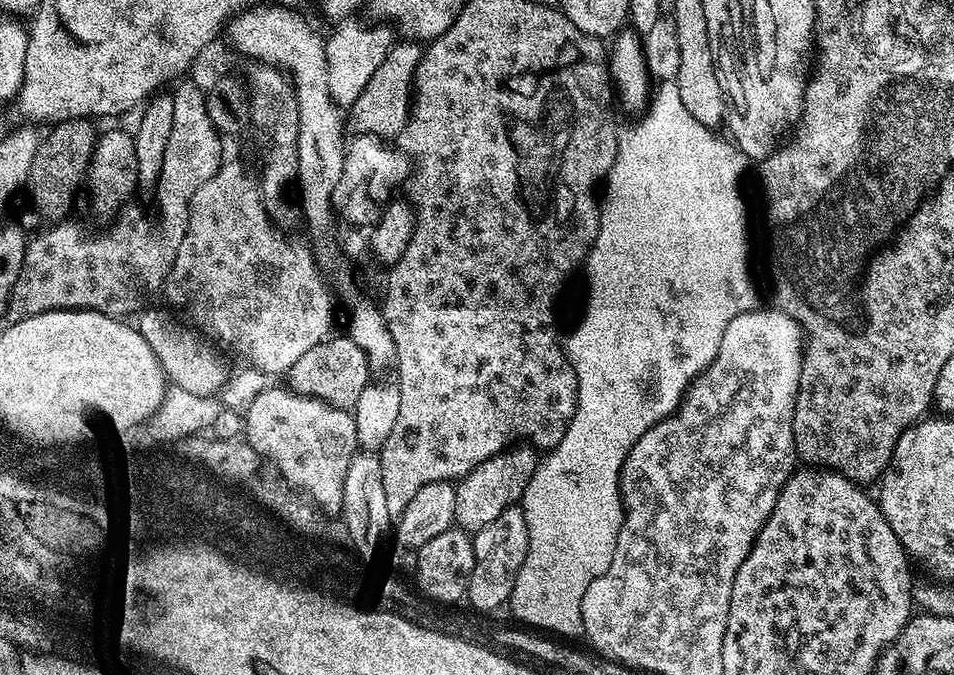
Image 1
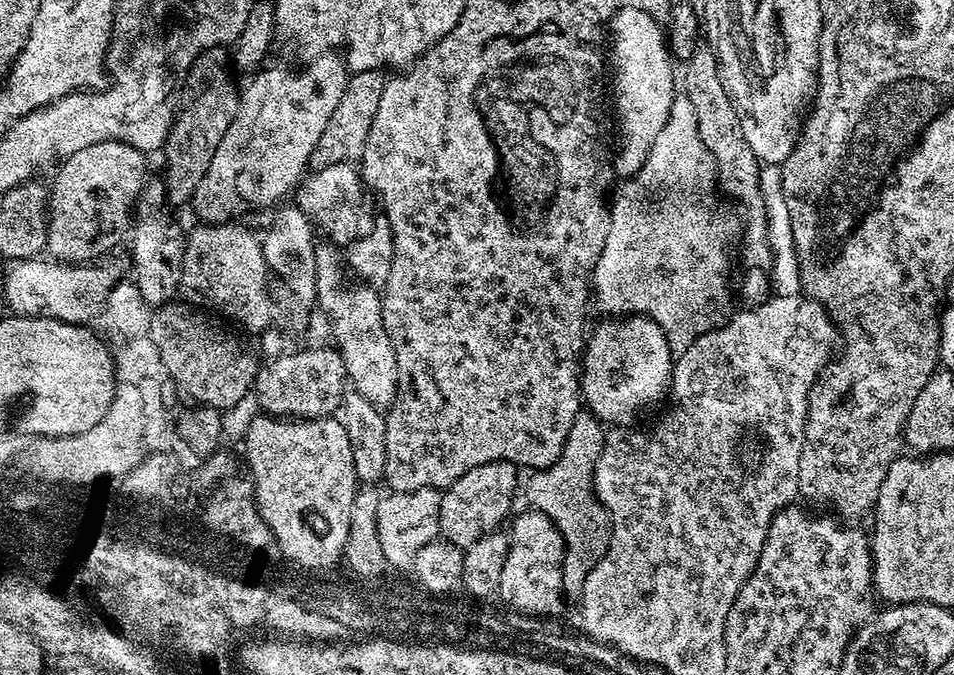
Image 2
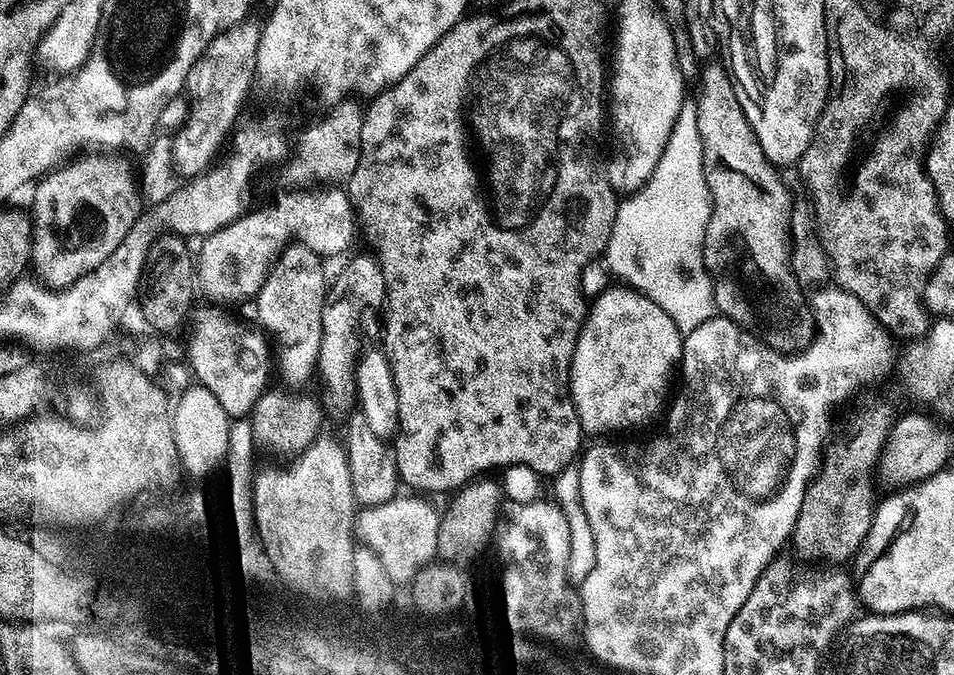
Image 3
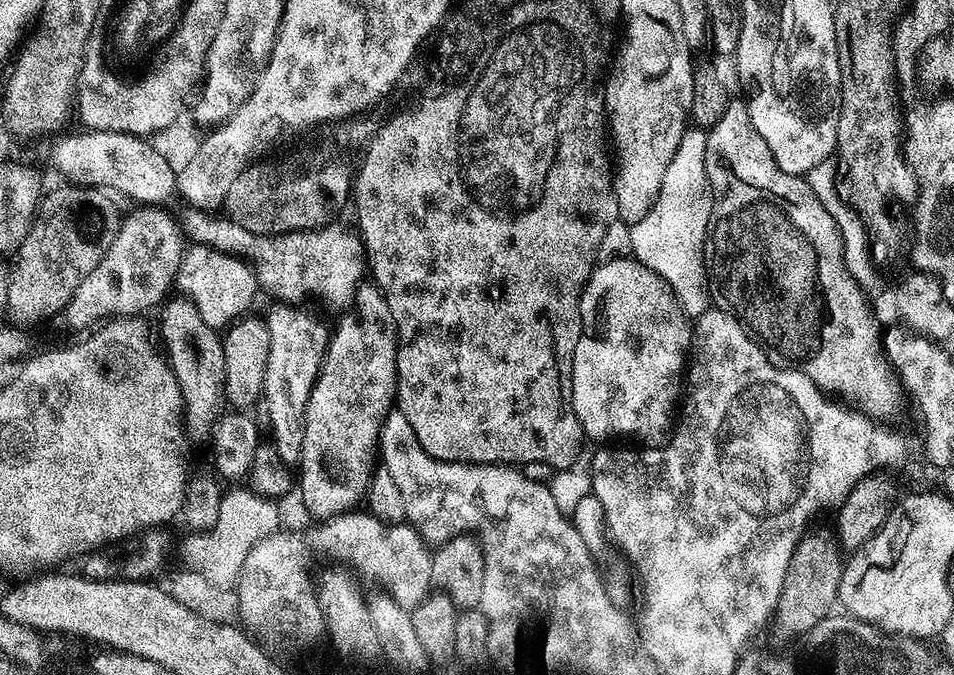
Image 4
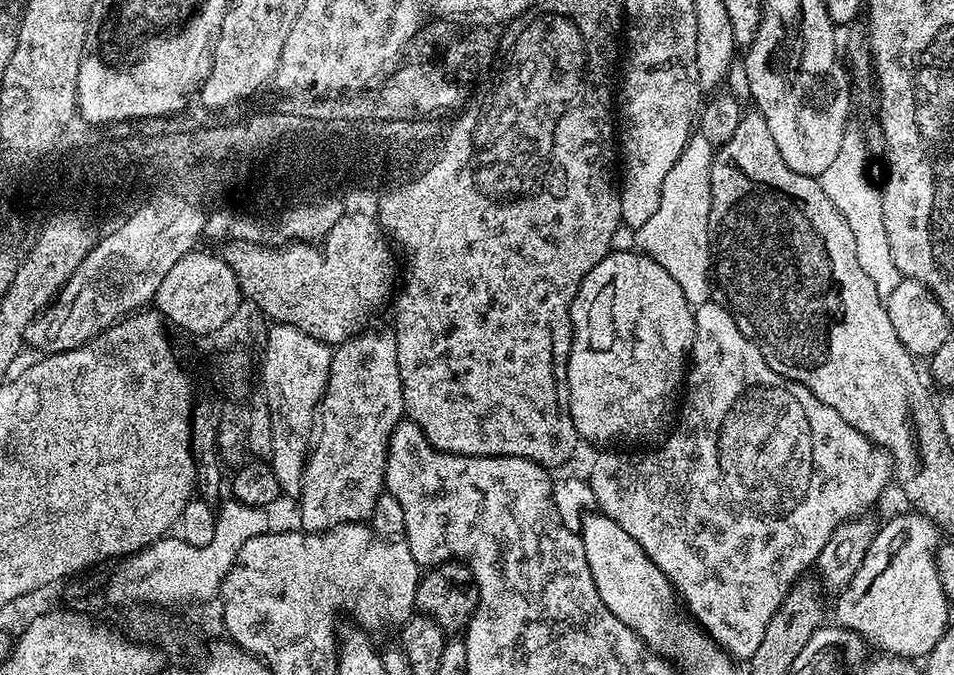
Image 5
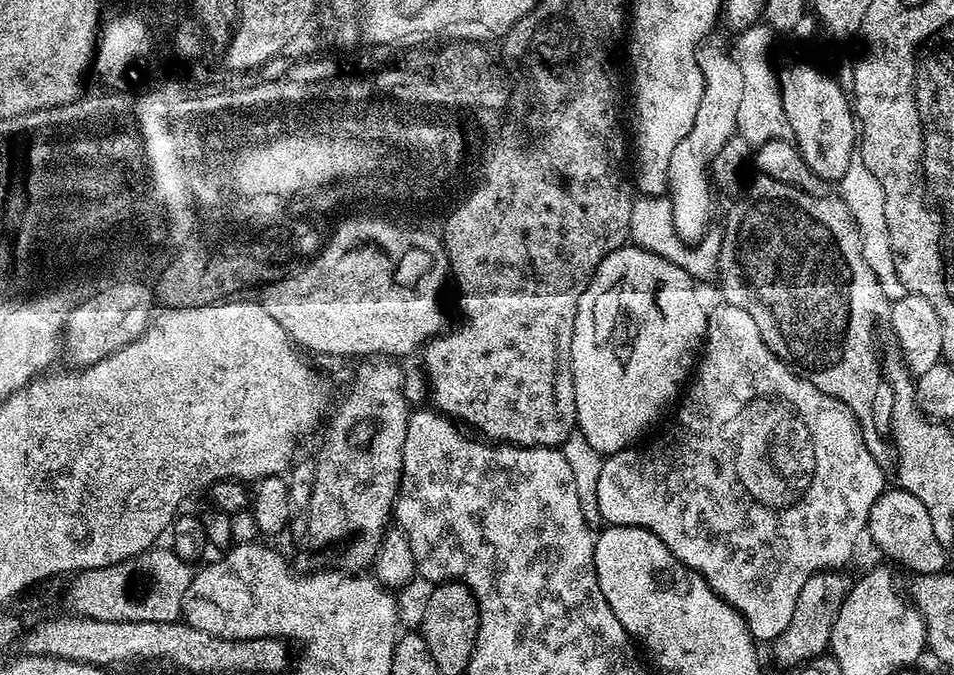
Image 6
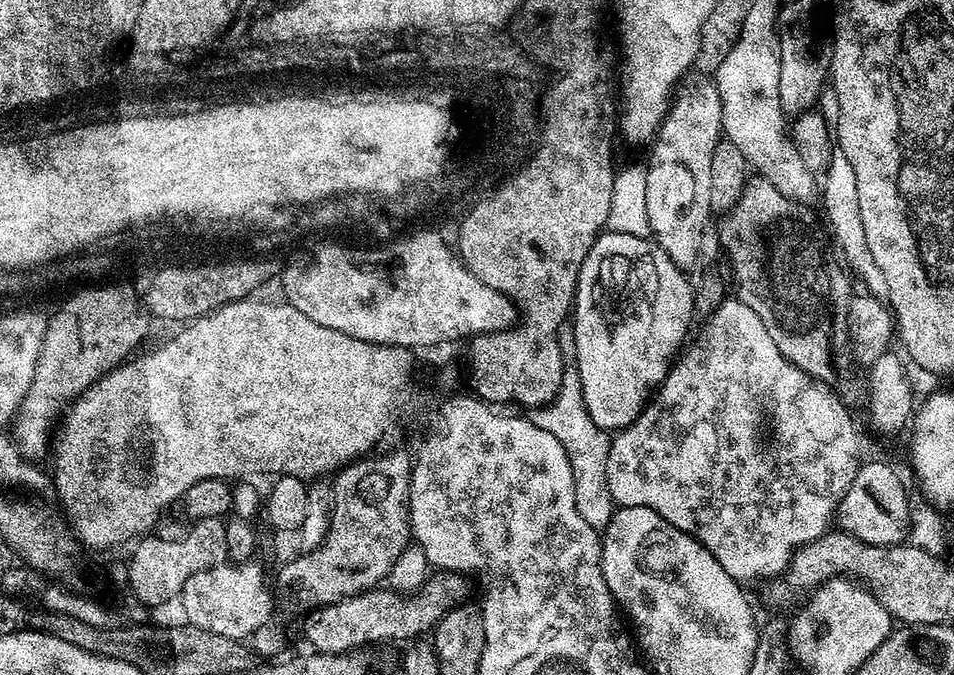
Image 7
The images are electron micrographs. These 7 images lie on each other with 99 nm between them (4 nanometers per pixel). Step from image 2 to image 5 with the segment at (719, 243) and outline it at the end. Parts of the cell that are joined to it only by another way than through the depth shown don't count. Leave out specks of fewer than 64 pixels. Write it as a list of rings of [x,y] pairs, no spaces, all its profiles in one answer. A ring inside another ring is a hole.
[[[699,134],[689,135],[688,145],[682,150],[678,162],[674,162],[674,170],[666,174],[662,198],[658,202],[658,210],[654,210],[654,218],[638,229],[639,251],[658,262],[662,270],[666,270],[666,274],[682,286],[682,294],[686,294],[688,303],[693,306],[707,304],[714,296],[714,281],[710,275],[710,174],[713,155],[714,147],[706,138]]]

